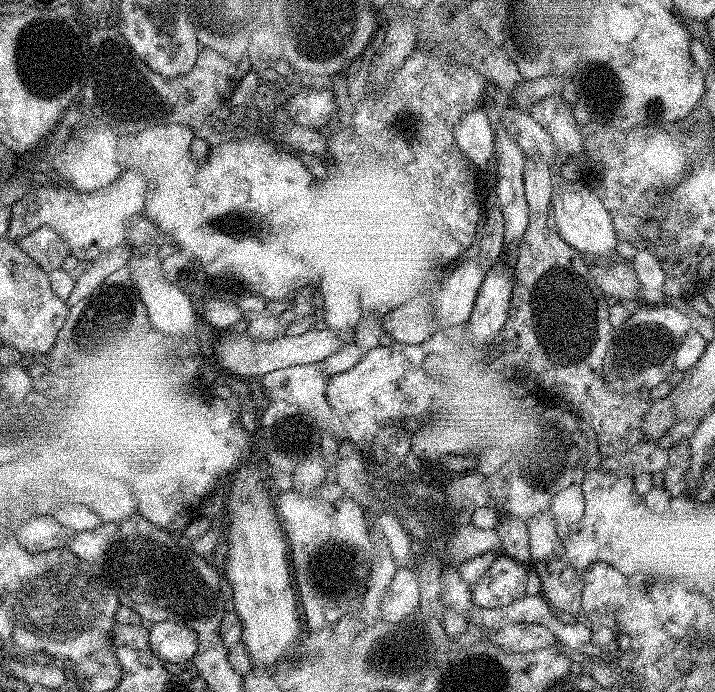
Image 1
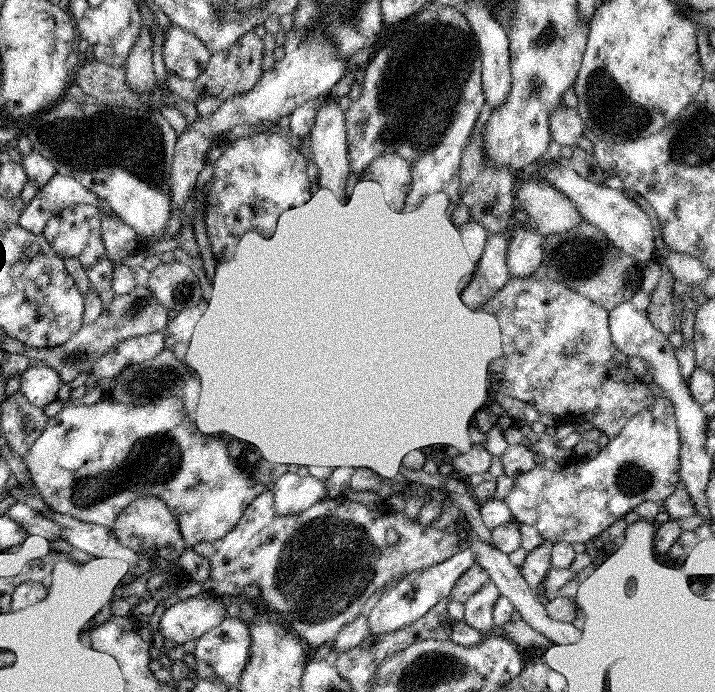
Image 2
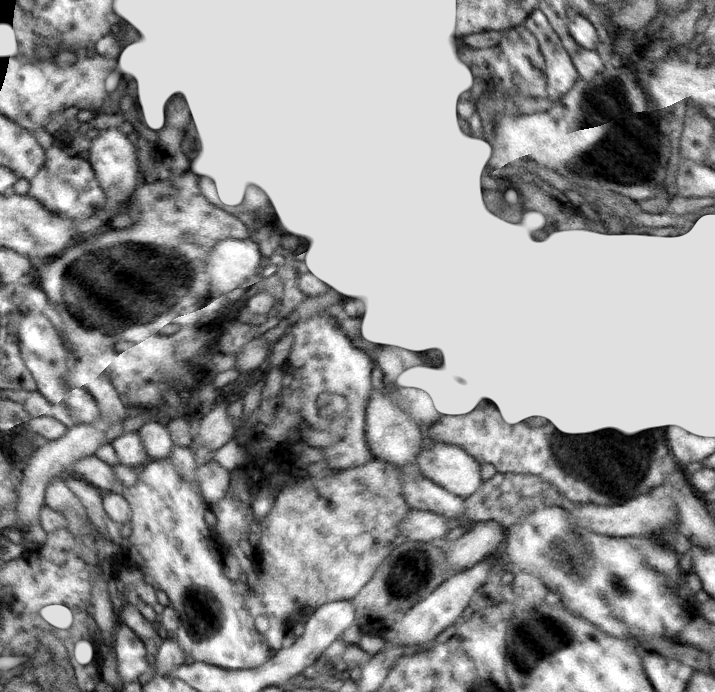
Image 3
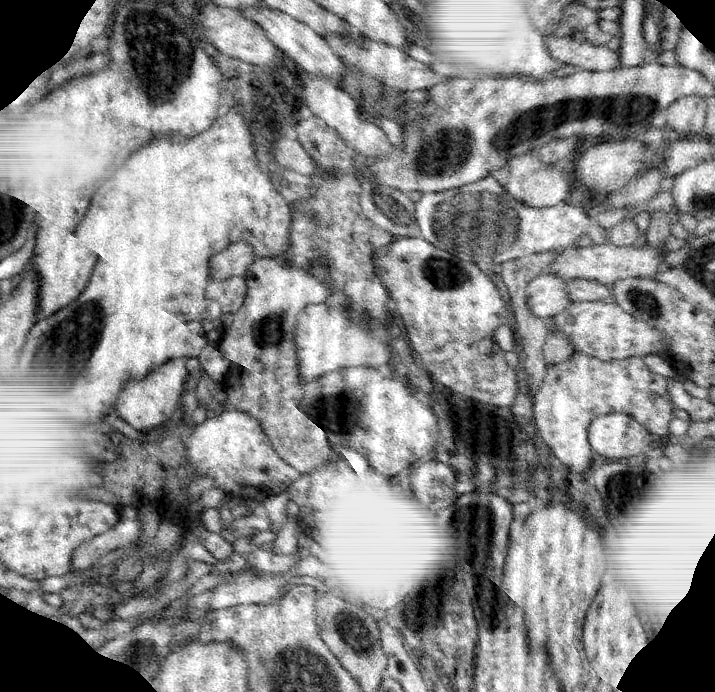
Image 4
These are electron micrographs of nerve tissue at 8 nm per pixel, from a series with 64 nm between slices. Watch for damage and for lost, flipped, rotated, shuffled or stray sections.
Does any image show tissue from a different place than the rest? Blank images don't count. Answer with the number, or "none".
4

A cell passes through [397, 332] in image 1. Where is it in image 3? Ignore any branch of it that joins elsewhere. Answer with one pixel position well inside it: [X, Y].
[394, 440]

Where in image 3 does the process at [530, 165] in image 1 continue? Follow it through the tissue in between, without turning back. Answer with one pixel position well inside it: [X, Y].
[419, 526]

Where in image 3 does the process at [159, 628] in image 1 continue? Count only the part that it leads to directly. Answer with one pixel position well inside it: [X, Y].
[113, 157]

